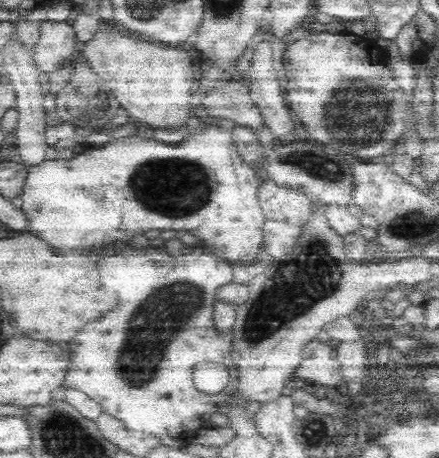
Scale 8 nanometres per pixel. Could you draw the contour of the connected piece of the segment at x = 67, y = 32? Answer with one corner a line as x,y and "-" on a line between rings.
41,21
41,34
32,46
32,57
41,74
51,74
67,65
75,48
76,34
72,25

